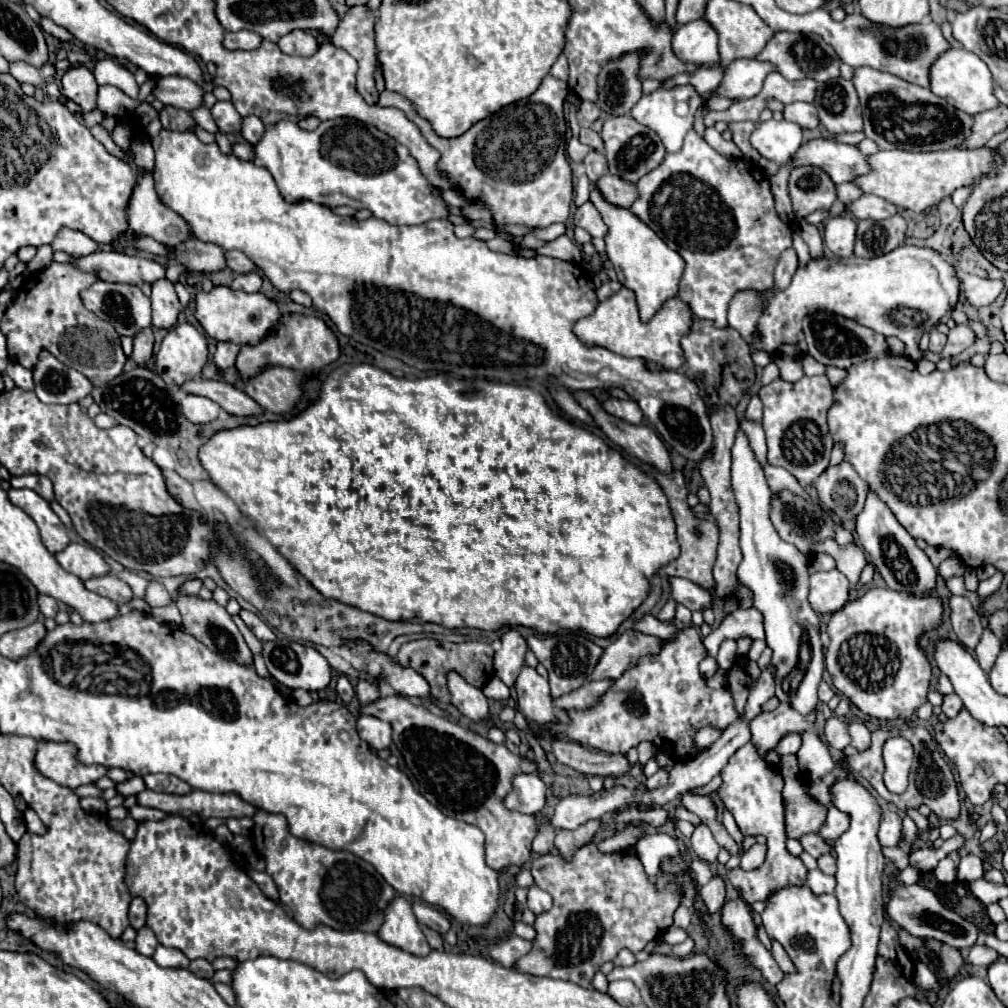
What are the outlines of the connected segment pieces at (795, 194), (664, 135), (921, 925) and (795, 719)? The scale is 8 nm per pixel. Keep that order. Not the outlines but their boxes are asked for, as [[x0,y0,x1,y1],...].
[[788,166,836,218],[632,84,706,152],[886,884,978,948],[750,704,816,754]]

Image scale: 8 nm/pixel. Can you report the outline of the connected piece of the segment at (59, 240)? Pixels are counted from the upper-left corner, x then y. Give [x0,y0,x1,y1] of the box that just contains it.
[52,228,98,258]

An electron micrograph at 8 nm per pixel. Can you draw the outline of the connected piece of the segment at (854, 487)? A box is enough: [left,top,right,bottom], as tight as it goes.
[814,462,868,524]

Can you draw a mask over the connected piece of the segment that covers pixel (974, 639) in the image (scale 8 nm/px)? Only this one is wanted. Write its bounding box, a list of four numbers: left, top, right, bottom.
[948,596,982,648]

